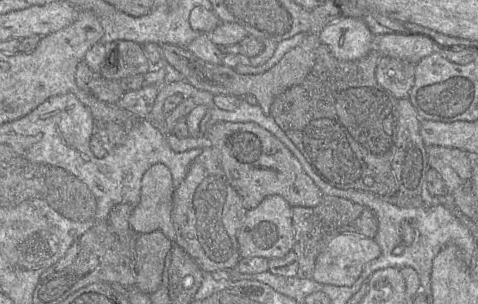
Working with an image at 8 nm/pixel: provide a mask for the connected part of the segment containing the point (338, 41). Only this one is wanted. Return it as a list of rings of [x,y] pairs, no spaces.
[[[342,17],[325,26],[319,33],[321,43],[327,45],[332,54],[341,61],[355,61],[375,49],[376,37],[370,32],[365,22],[352,17]]]

